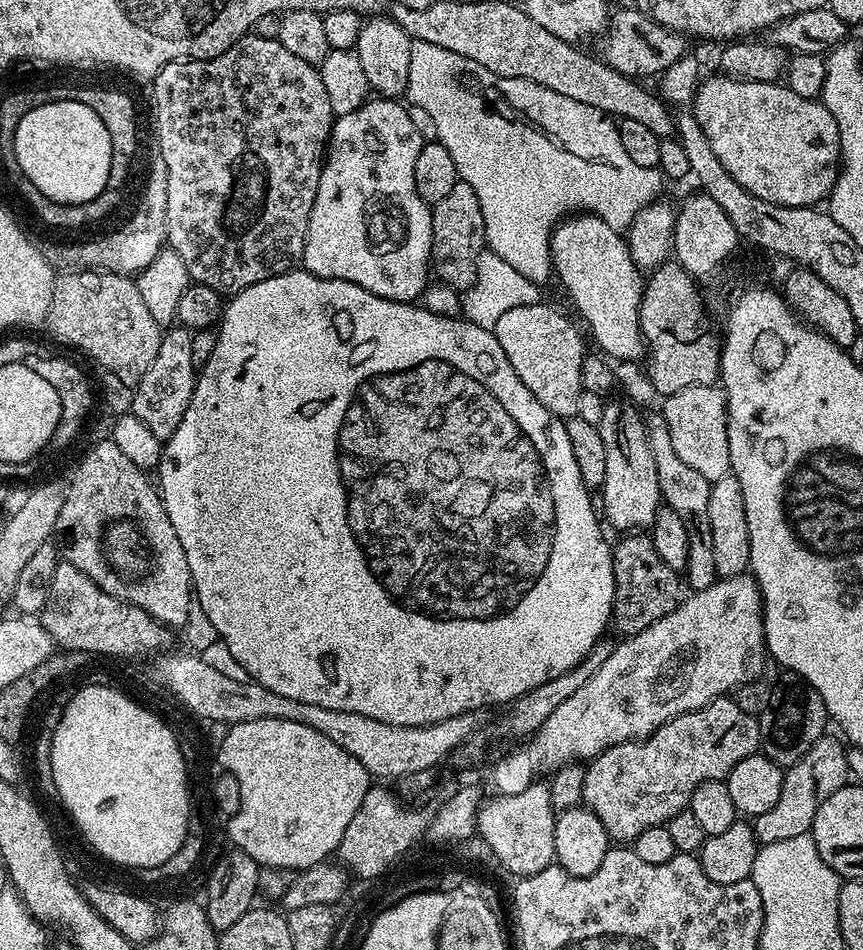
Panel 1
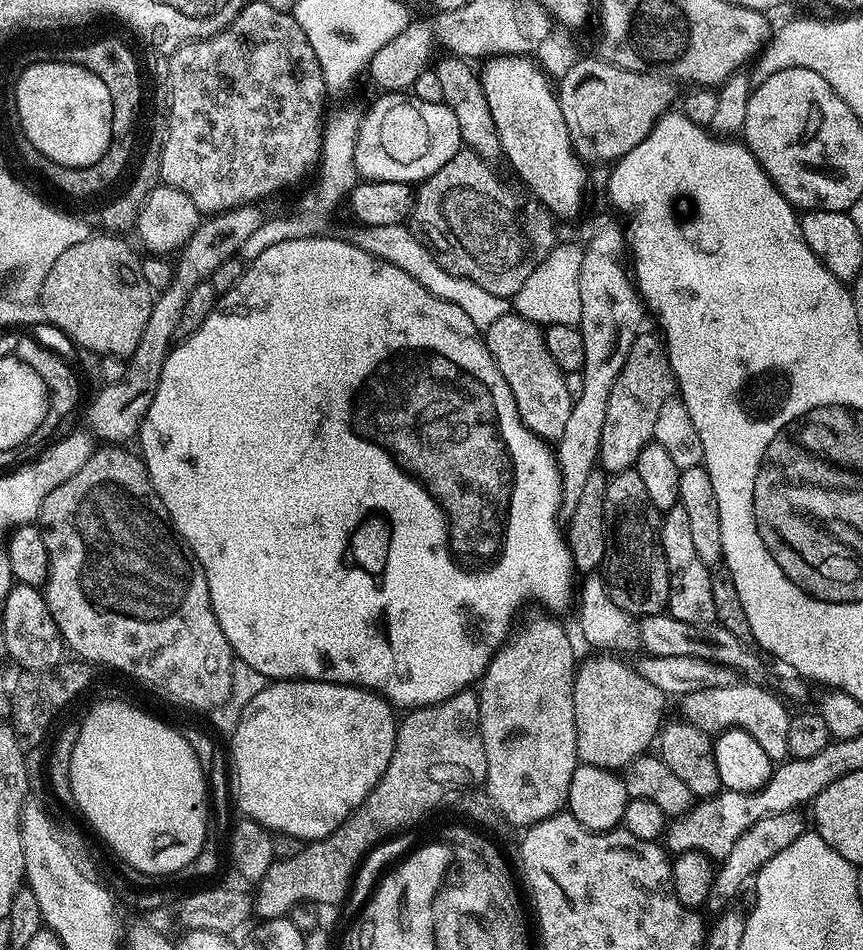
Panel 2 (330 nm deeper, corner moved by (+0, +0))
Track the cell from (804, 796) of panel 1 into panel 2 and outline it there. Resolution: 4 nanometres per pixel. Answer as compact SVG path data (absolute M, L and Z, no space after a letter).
M793 810L783 814L767 816L752 826L742 838L738 838L738 842L734 844L734 850L730 850L730 854L726 854L715 869L706 905L707 911L712 911L712 914L723 912L735 901L732 899L739 894L740 887L747 880L749 883L760 871L760 868L766 866L766 862L770 862L770 858L774 858L774 854L786 850L786 846L790 846L790 842L794 842L804 833L806 824L804 824L800 815L799 811Z

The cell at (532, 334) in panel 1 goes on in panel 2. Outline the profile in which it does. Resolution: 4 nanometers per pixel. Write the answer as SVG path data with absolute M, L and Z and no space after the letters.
M509 314L486 330L486 343L502 378L506 378L506 386L510 386L510 394L514 394L516 409L524 425L544 442L560 441L562 430L566 430L566 422L570 419L574 398L566 390L565 372L554 358L550 358L550 350L546 350L541 325Z

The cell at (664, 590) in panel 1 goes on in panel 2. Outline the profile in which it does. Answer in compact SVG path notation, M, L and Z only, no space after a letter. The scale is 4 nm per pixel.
M635 467L617 472L608 480L604 499L606 518L606 554L602 575L614 606L634 618L661 615L668 607L670 578L666 554L662 550L660 521L662 514L646 495L646 486Z

